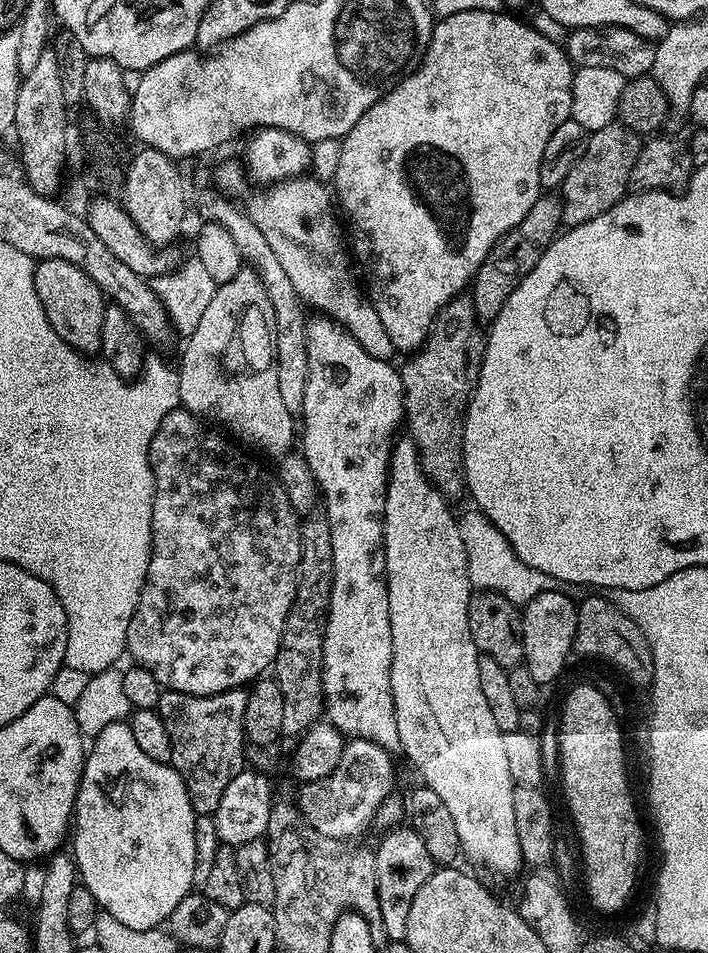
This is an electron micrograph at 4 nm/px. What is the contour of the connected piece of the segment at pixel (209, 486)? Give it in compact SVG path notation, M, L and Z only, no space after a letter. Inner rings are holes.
M181 406L162 418L162 426L154 434L148 451L148 461L156 479L156 493L152 507L152 557L146 570L144 585L140 591L140 601L134 610L134 618L130 618L128 627L127 655L133 656L135 663L141 668L150 670L160 683L161 689L195 696L209 696L225 692L231 688L244 688L251 685L264 672L273 667L276 655L282 642L282 630L286 626L286 618L290 614L290 606L296 597L296 573L300 571L300 524L298 514L290 506L290 498L286 498L286 490L279 479L272 476L264 468L259 468L252 460L244 460L240 452L231 452L224 445L223 435L215 436L213 429L205 424L201 417Z

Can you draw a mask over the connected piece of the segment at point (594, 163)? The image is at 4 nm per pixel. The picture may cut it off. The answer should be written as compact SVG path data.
M619 122L602 126L602 130L591 133L586 154L582 154L578 162L574 162L570 174L566 174L558 192L564 202L563 223L571 226L590 222L590 218L606 214L606 210L610 210L619 200L624 199L630 188L630 170L634 170L634 162L638 162L641 147L641 137Z

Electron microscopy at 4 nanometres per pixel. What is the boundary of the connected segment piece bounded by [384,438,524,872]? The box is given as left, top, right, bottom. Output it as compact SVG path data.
M403 438L404 440L397 439L392 445L392 457L388 460L388 489L386 490L386 506L384 507L384 578L388 582L388 601L390 602L390 634L392 635L392 665L390 666L390 686L392 687L392 693L394 694L394 714L396 715L396 721L398 722L398 738L400 739L400 748L402 752L412 759L414 767L420 771L420 776L423 783L430 790L434 790L434 794L438 794L438 798L442 798L442 803L449 808L451 816L454 818L454 827L458 830L458 838L460 839L460 846L463 855L469 856L476 864L481 864L484 868L489 868L492 872L516 872L519 868L522 868L524 859L522 858L522 850L518 846L518 829L514 827L514 789L518 787L515 782L510 778L510 765L507 762L506 754L504 752L502 738L504 733L501 732L498 722L494 722L493 716L490 715L490 706L486 706L486 698L482 695L482 686L478 683L478 658L480 653L476 651L474 646L474 638L470 638L470 622L468 621L468 603L473 594L473 587L471 582L468 581L468 567L466 566L466 546L462 542L462 534L460 533L460 526L457 517L452 517L452 512L448 509L449 501L440 493L439 490L432 485L428 476L422 470L420 465L420 455L416 449L416 443L410 438Z

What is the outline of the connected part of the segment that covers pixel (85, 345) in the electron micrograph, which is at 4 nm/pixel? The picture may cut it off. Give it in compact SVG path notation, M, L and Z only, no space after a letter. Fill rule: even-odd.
M50 258L37 263L34 290L38 290L38 302L42 302L42 310L46 310L46 318L50 326L54 326L58 338L81 354L99 353L106 297L94 281L86 278L78 266L70 266L70 262L62 258Z

